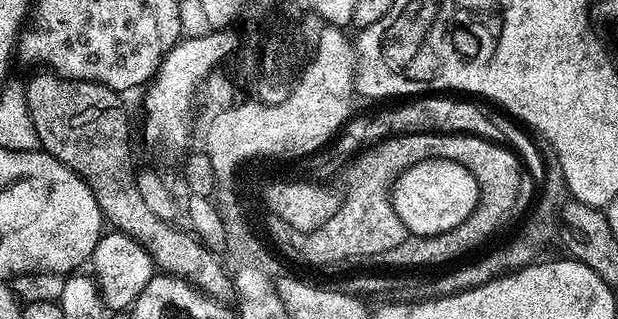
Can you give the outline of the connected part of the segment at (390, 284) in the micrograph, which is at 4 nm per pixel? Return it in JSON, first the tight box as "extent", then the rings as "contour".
{"extent":[338,148,570,303],"contour":[[[545,148],[544,152],[544,194],[531,206],[528,218],[520,229],[520,234],[509,245],[501,249],[492,249],[485,257],[472,261],[469,265],[460,265],[441,277],[348,277],[338,285],[340,292],[352,297],[369,299],[377,297],[380,303],[411,303],[414,301],[433,301],[435,297],[449,297],[462,291],[470,291],[474,287],[482,287],[494,279],[504,277],[508,273],[516,273],[528,265],[535,265],[549,256],[548,248],[561,236],[561,213],[570,200],[568,184],[562,175],[562,163],[558,163],[558,155],[553,149]]]}

